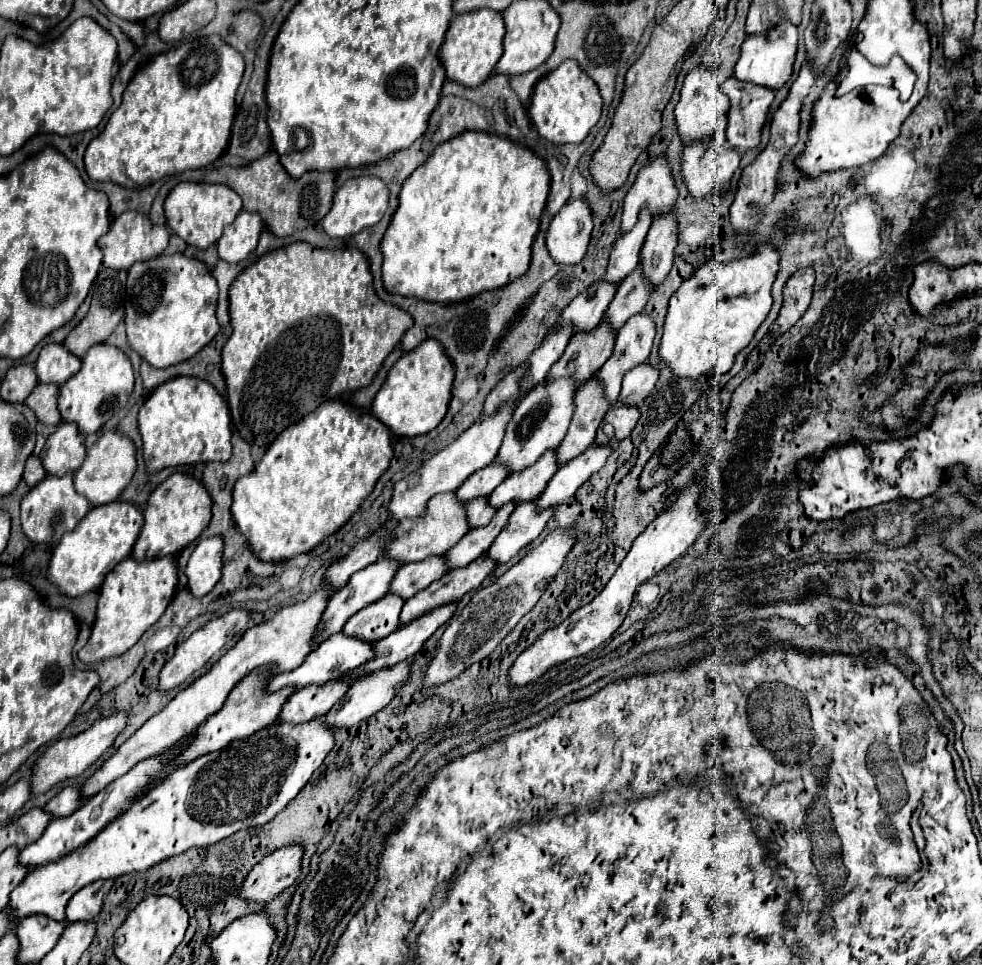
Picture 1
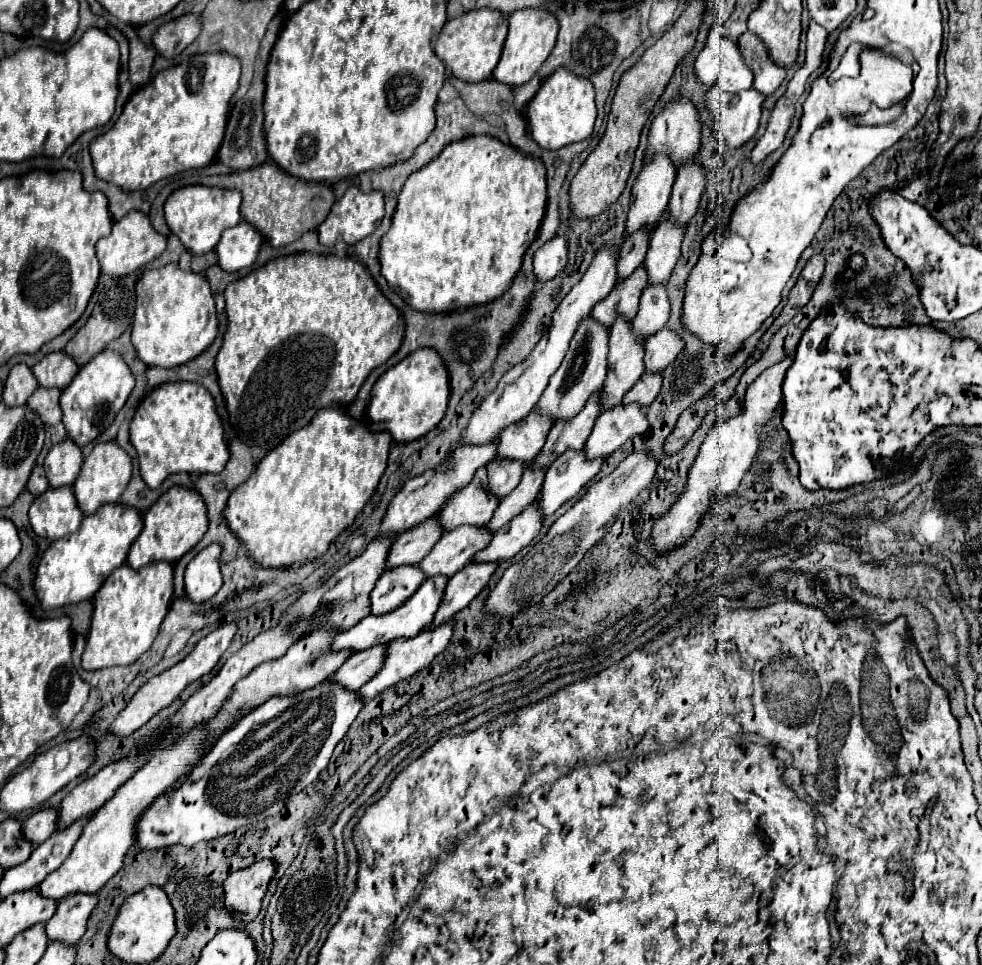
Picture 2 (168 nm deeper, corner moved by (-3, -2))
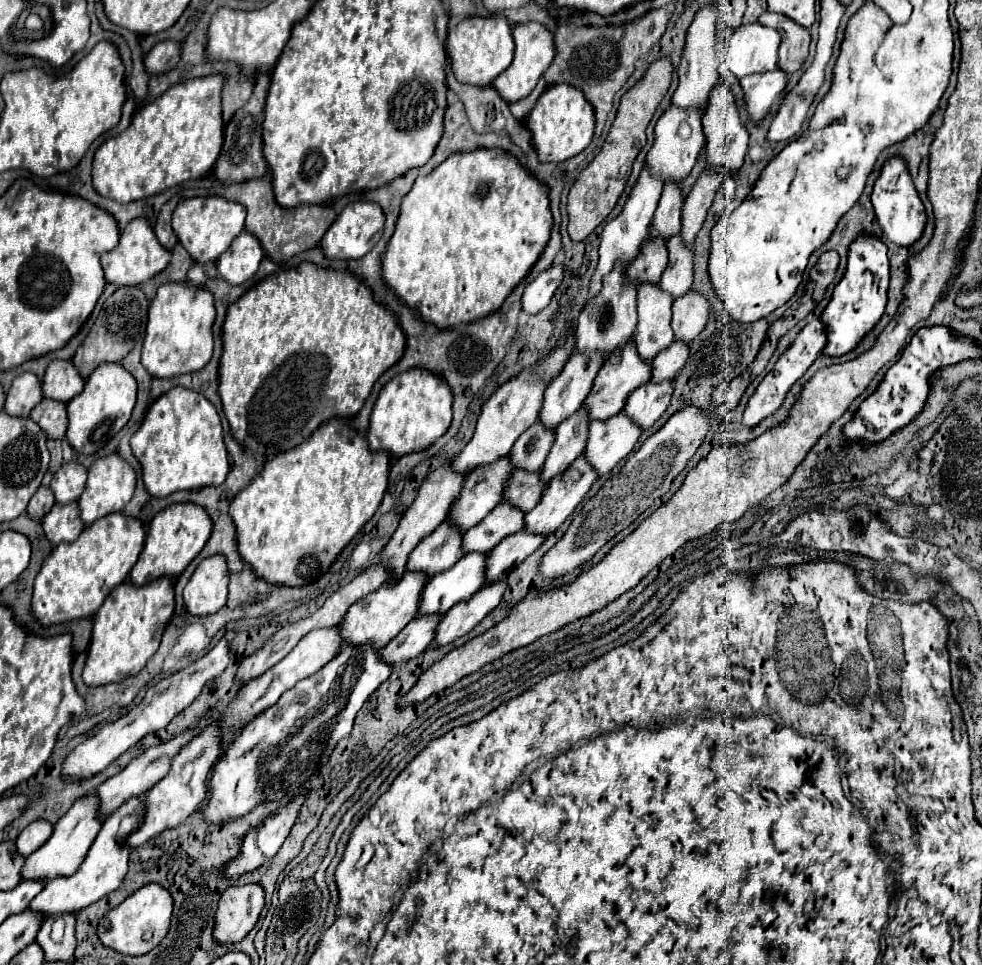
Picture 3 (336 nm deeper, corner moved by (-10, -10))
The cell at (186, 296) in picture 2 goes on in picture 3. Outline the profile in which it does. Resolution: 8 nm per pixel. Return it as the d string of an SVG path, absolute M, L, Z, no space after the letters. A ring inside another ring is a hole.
M167 281L157 289L155 299L149 305L149 321L147 321L147 331L145 331L143 351L141 351L143 367L153 377L161 377L161 379L203 369L213 353L213 331L211 331L213 323L215 323L215 305L213 305L213 295L207 289L189 287L187 281Z

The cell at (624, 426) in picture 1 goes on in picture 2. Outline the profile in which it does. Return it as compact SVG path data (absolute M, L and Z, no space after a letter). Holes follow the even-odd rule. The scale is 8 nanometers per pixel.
M642 373L636 385L624 395L624 401L640 401L642 405L650 405L662 385L662 373Z

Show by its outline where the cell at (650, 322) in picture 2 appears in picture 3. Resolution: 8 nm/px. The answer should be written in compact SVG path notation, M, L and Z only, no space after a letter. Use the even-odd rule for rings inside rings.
M679 235L671 237L667 241L669 251L669 265L661 275L661 289L663 293L669 293L671 299L683 297L691 289L693 283L693 251L689 247L683 247Z

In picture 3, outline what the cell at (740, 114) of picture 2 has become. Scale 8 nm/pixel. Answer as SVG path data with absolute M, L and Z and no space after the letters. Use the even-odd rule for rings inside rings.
M779 69L769 73L749 75L739 81L743 89L743 111L749 115L753 125L761 125L767 117L769 107L787 85L787 75Z

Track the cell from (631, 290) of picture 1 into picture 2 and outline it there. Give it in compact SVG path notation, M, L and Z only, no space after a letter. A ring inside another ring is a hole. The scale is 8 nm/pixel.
M670 219L656 225L652 233L650 249L644 259L644 267L648 269L648 285L668 281L680 257L680 245L684 233L686 233L686 225L678 225Z

